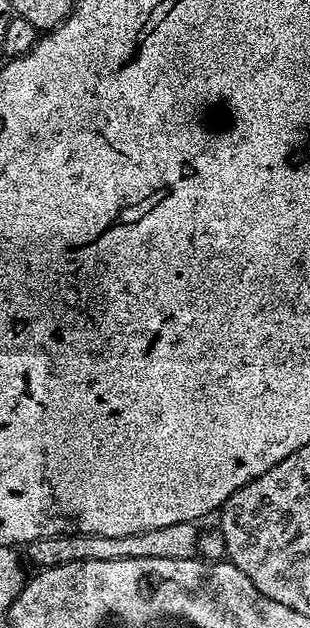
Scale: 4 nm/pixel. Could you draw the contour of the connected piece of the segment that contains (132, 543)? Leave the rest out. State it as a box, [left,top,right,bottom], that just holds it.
[22,523,198,569]

